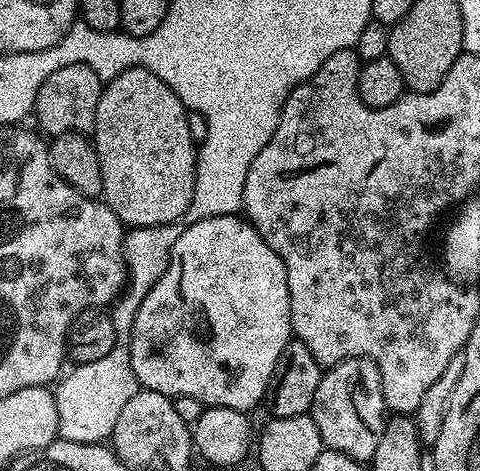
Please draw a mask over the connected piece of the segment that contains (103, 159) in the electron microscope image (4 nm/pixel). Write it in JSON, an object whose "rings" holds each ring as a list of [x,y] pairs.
{"rings":[[[131,67],[103,84],[98,97],[94,142],[98,165],[102,165],[103,202],[119,217],[125,228],[157,227],[180,223],[196,188],[196,153],[198,144],[190,137],[188,108],[154,73]]]}

